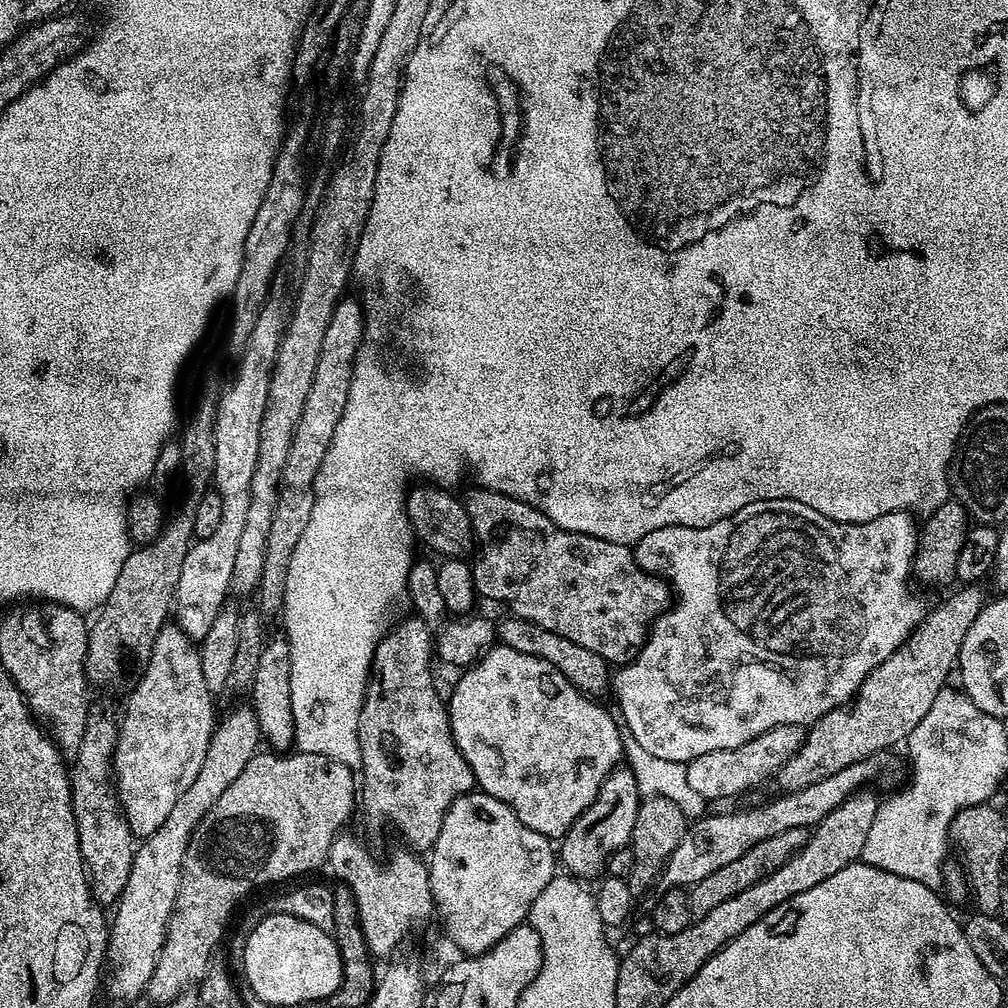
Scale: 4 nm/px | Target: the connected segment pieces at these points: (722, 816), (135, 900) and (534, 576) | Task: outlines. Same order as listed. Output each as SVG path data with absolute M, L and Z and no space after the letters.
M891 751L876 752L866 757L862 762L854 762L854 766L846 766L838 770L838 774L830 774L830 778L822 778L810 786L797 792L786 792L777 795L777 800L770 800L750 812L720 812L717 816L704 814L695 821L685 832L678 850L671 855L658 881L661 889L682 888L687 889L702 878L710 878L714 870L722 870L722 866L730 866L746 850L758 846L758 842L766 842L766 838L774 838L774 834L782 834L791 828L816 827L842 802L854 792L859 792L865 786L872 786L875 780L884 784L896 784L900 779L905 779L906 764L898 757L892 756Z
M250 706L236 708L226 716L219 717L216 728L210 738L210 746L206 750L206 762L202 762L202 770L198 770L198 778L194 778L194 783L190 785L190 790L174 802L174 810L166 817L166 822L154 830L154 834L143 837L139 841L138 847L132 853L132 865L130 866L130 878L126 878L126 890L122 890L119 900L114 905L114 911L110 916L110 927L108 930L108 951L106 953L106 988L116 1000L136 1000L146 992L146 985L156 969L156 963L160 957L160 951L166 939L168 929L168 919L172 913L172 907L178 894L178 886L182 878L182 858L186 858L186 846L192 837L192 831L198 826L198 822L222 798L222 790L246 770L246 762L250 762L252 756L257 755L261 747L262 737L260 727L256 721L254 710Z
M512 496L503 497L502 503L500 516L477 515L474 520L478 551L476 561L472 560L470 565L477 593L505 604L511 615L534 622L562 638L570 638L570 642L578 642L586 650L594 650L609 665L627 664L648 639L653 620L667 612L673 603L674 592L668 581L641 570L629 545L559 528L542 510Z

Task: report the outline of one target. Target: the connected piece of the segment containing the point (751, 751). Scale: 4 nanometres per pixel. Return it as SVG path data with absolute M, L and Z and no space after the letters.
M799 724L774 726L766 730L766 734L758 734L758 738L750 738L750 742L742 746L730 750L714 750L688 761L687 781L691 789L696 790L707 802L740 796L763 780L771 781L780 767L804 744L805 739L805 729Z

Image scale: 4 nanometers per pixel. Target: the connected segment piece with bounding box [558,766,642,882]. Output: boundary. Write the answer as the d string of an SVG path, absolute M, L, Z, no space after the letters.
M628 766L617 767L608 775L601 786L594 802L570 826L570 830L558 844L558 860L564 864L569 873L575 874L581 881L595 881L607 869L608 857L619 848L631 845L634 834L634 822L638 818L638 810L642 803L635 775Z

